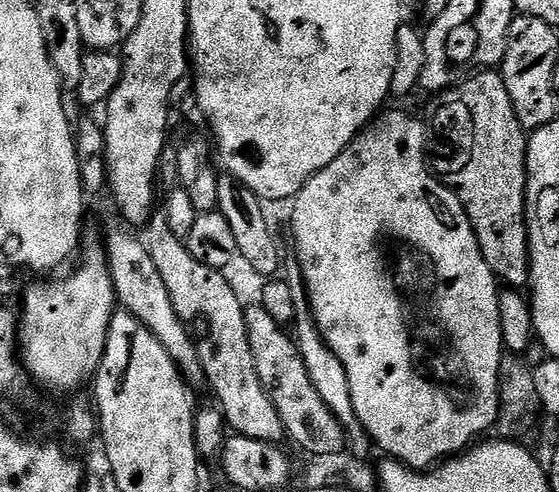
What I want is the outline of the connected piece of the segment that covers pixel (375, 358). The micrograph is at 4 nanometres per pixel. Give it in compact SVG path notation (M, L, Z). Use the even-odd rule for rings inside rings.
M389 110L378 113L377 117L358 134L357 138L343 152L339 152L339 156L335 156L335 160L331 160L331 164L327 164L327 168L323 168L315 176L311 176L311 180L307 180L307 184L296 198L292 199L291 207L293 206L293 242L297 245L295 257L301 263L301 275L305 281L305 291L309 297L309 309L313 312L313 318L317 322L319 332L323 336L325 345L331 348L331 352L335 352L335 356L343 364L343 368L347 372L347 384L351 390L351 404L355 416L359 420L361 427L365 429L368 441L373 442L379 449L385 453L390 459L403 463L405 466L411 467L412 470L426 471L436 467L438 464L466 451L470 446L474 445L478 440L484 439L488 430L492 431L497 424L497 416L501 413L501 398L497 394L497 385L499 384L499 372L501 371L501 360L503 357L503 336L499 328L499 283L495 275L491 272L491 268L487 268L487 260L483 260L483 252L479 252L479 240L473 231L471 220L467 216L467 212L461 207L461 202L454 196L449 187L444 186L431 173L430 163L427 161L427 126L424 121L420 122L417 118L412 118L409 114L404 114L401 110Z

